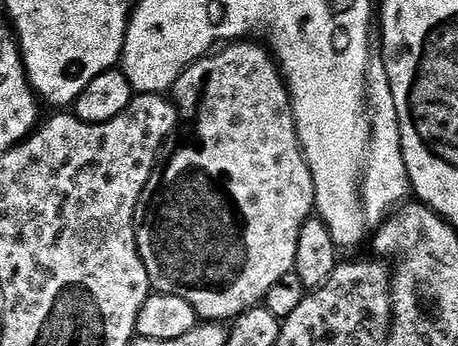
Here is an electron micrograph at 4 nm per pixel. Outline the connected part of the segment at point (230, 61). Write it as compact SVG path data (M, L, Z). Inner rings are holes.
M244 39L239 43L228 43L219 51L211 54L212 61L216 64L216 73L204 69L200 77L179 78L180 101L183 106L182 113L185 118L196 116L196 142L193 145L180 145L168 157L168 162L161 164L148 180L144 188L144 195L140 198L140 208L136 210L136 249L140 253L142 263L148 272L148 284L156 293L174 295L184 299L192 305L197 318L204 323L224 323L227 317L239 318L247 314L248 310L259 306L265 294L274 283L285 280L295 270L295 255L298 251L299 231L305 221L310 217L310 197L306 192L306 183L311 182L312 173L304 157L300 143L296 138L296 125L290 112L290 98L280 76L280 70L273 54L263 44L255 45L255 40ZM196 101L196 106L188 105Z

